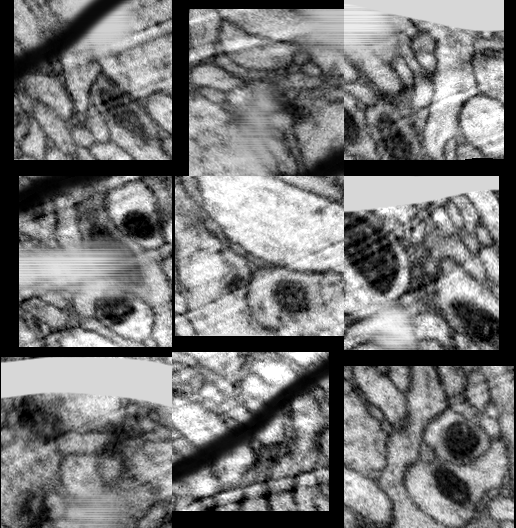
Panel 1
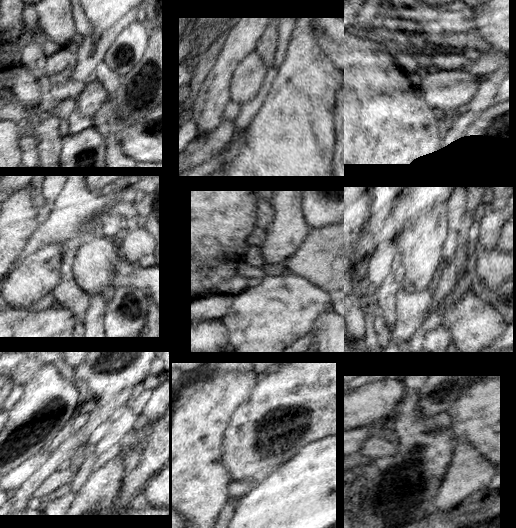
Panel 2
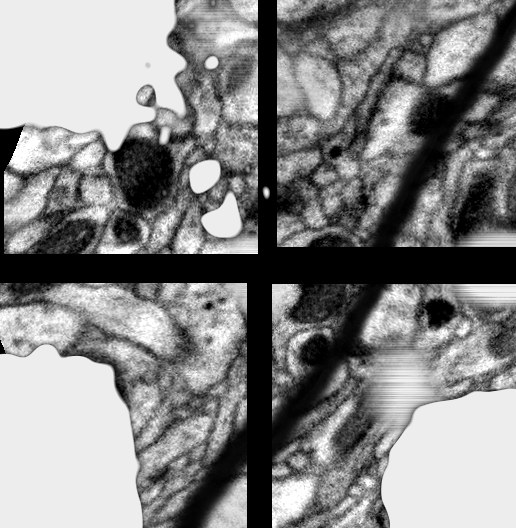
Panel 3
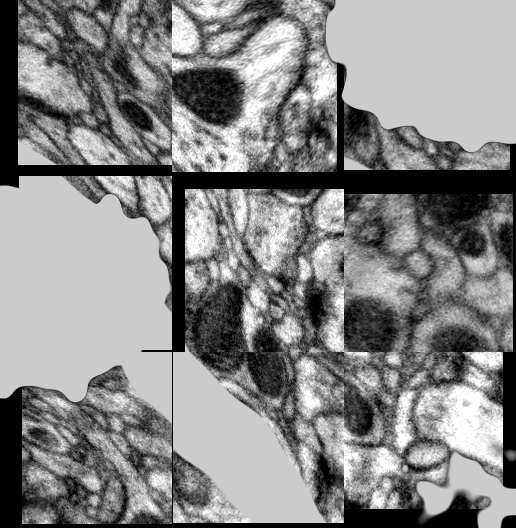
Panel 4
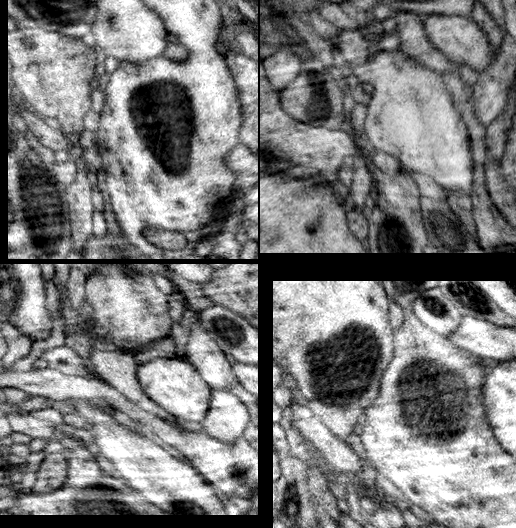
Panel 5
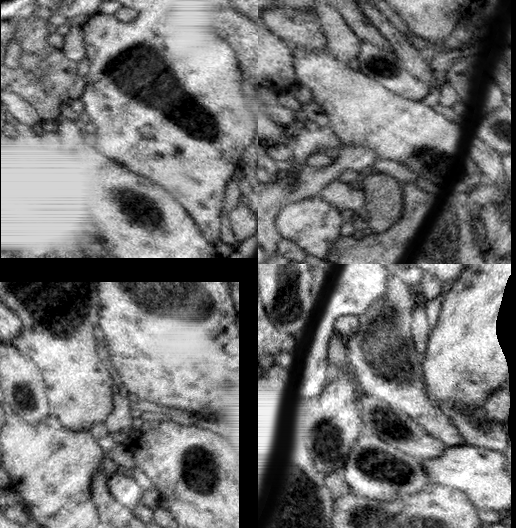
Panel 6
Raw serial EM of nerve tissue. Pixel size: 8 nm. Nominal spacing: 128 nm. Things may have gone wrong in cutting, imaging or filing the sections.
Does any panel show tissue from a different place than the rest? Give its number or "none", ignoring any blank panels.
none

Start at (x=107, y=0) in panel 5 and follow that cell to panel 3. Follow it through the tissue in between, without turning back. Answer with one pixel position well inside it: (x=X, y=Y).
(x=468, y=48)

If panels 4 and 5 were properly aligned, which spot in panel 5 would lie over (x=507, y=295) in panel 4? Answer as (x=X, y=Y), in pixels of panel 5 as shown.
(x=472, y=337)

